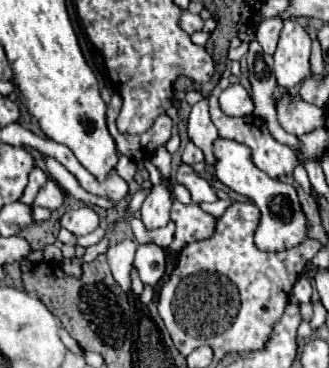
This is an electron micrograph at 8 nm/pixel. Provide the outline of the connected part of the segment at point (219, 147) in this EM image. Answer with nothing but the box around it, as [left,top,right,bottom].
[214,138,310,252]

